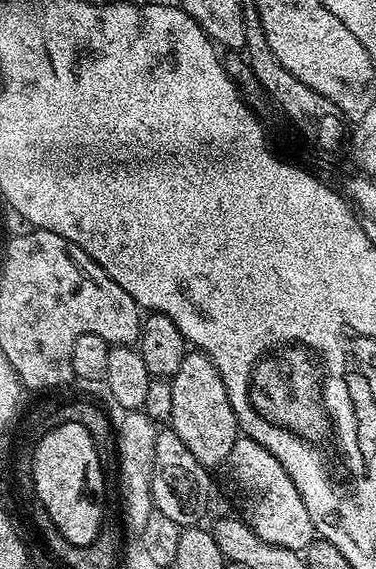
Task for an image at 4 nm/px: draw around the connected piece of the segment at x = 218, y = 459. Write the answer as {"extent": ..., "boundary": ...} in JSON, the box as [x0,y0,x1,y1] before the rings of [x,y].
{"extent":[171,352,239,468],"boundary":[[[200,352],[186,353],[183,364],[179,364],[179,372],[171,379],[171,428],[191,448],[191,456],[199,460],[199,464],[210,468],[228,463],[231,448],[239,436],[237,417],[231,408],[231,400],[227,400],[227,388],[223,386],[223,376],[206,354]]]}

